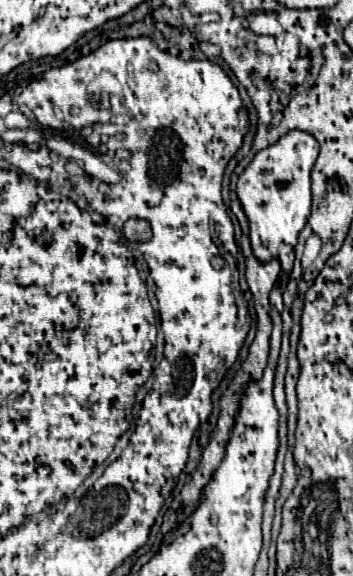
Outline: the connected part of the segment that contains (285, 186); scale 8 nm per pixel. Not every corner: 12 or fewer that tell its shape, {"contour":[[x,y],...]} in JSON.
{"contour":[[289,131],[237,183],[259,261],[293,269],[319,143]]}

